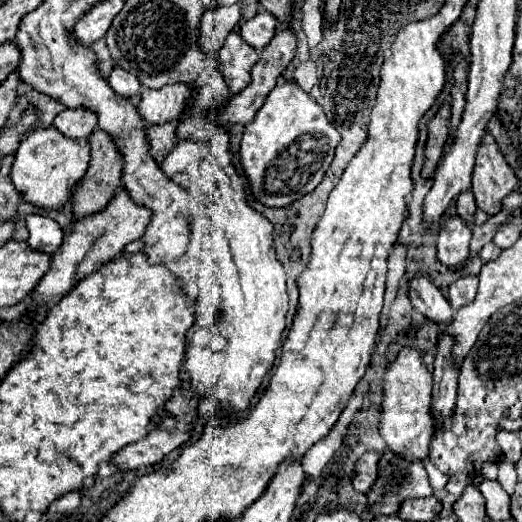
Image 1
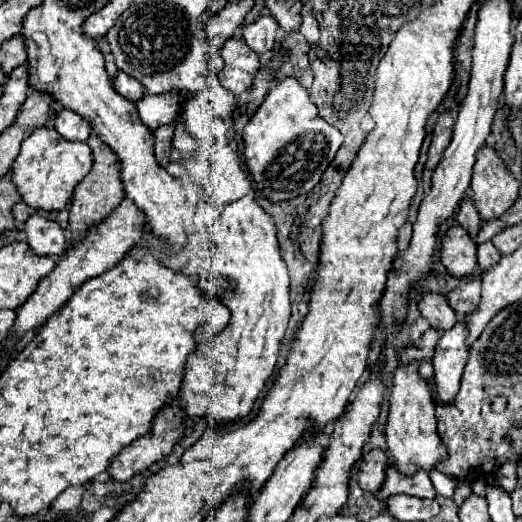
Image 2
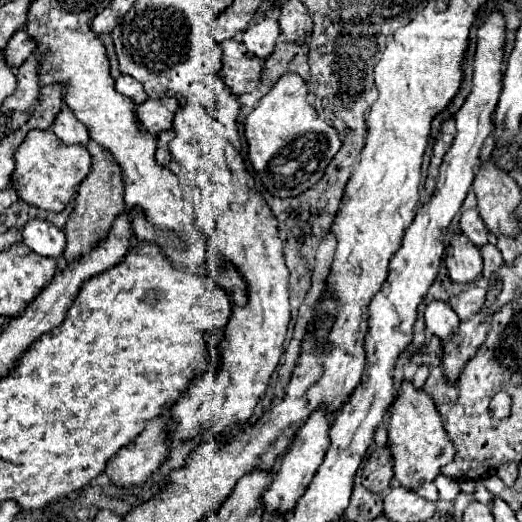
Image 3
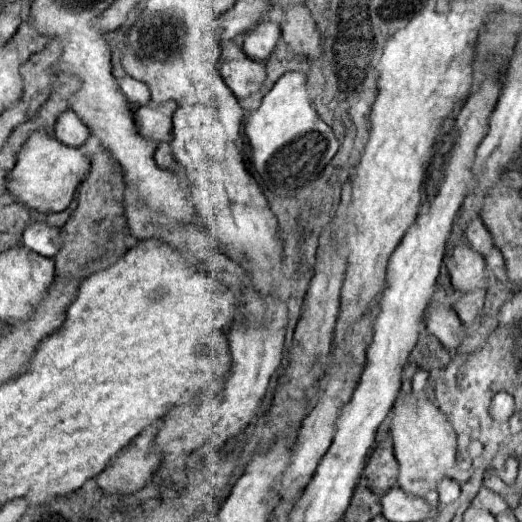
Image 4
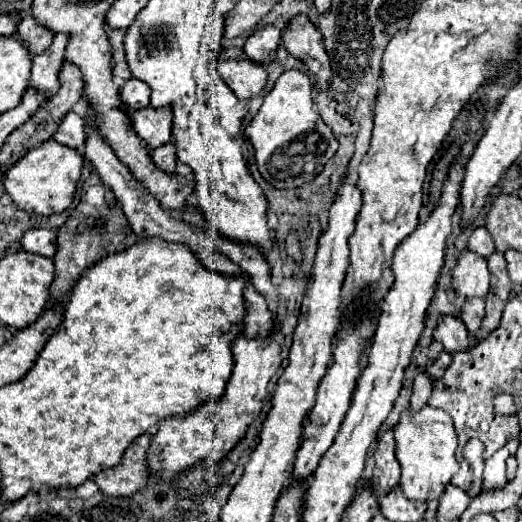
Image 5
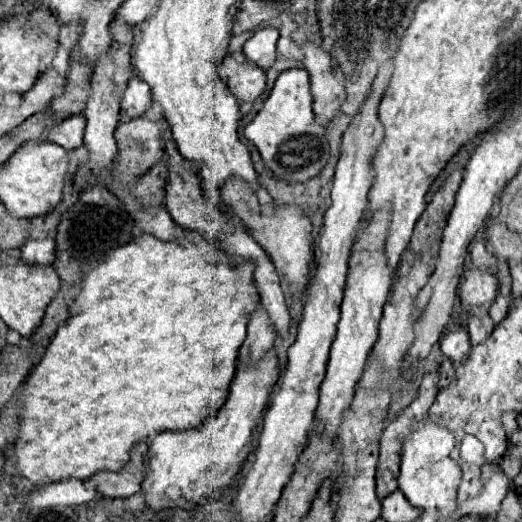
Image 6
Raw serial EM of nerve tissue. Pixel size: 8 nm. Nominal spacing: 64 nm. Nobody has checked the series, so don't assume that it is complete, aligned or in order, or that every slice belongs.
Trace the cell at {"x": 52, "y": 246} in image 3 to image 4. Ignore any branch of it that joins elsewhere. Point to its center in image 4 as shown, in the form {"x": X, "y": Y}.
{"x": 47, "y": 241}

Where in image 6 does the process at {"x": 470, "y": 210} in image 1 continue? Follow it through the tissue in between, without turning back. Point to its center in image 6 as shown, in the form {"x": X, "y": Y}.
{"x": 488, "y": 263}

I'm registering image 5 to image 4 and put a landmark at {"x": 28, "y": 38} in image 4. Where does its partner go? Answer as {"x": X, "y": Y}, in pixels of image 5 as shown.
{"x": 28, "y": 38}

